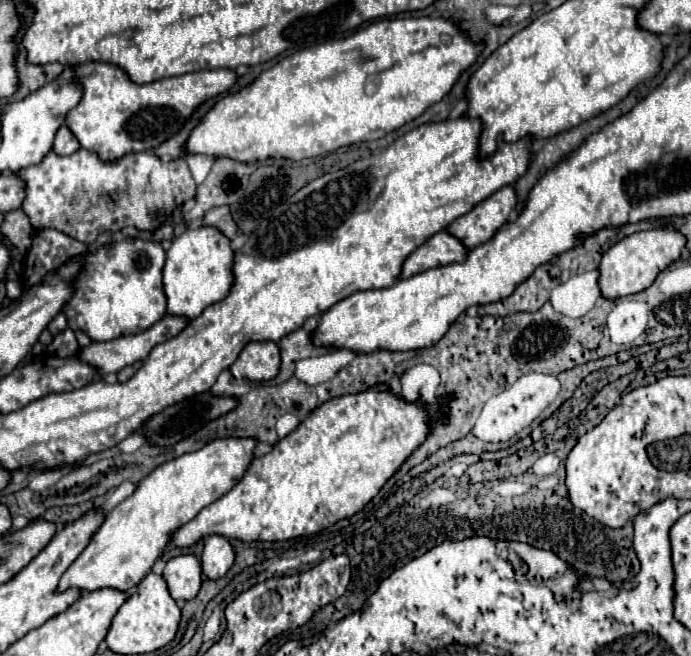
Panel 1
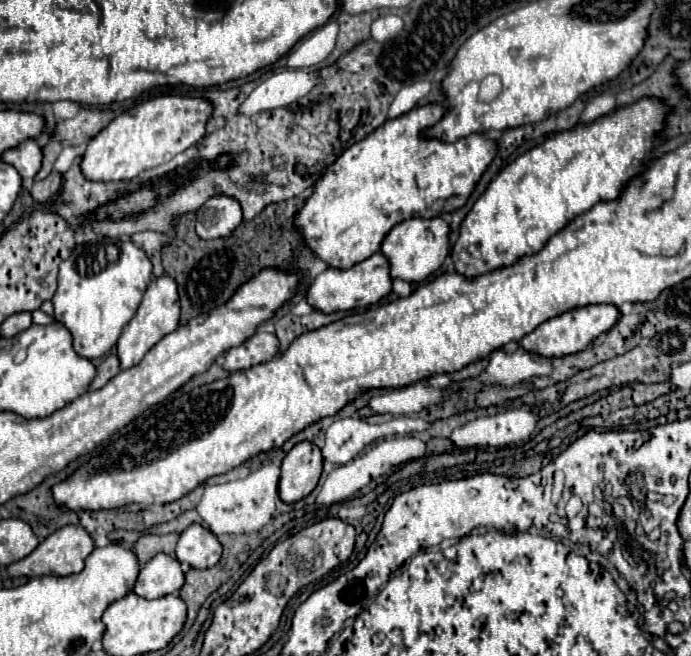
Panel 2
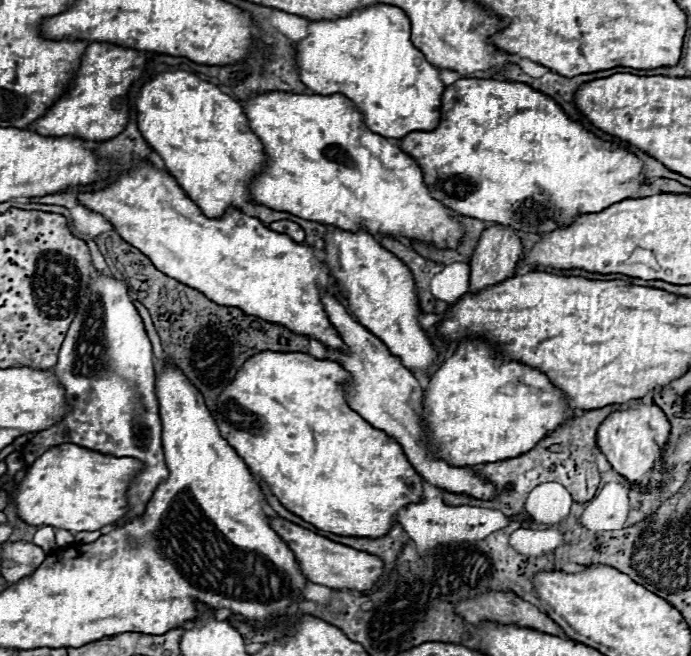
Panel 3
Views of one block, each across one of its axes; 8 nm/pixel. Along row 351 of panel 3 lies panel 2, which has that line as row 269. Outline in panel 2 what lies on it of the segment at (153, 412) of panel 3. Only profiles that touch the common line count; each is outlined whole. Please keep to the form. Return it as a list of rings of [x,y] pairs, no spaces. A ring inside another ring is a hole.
[[[98,236],[96,240],[72,250],[70,258],[60,264],[58,290],[52,304],[54,318],[70,330],[78,356],[96,360],[110,352],[122,328],[136,314],[150,278],[152,264],[144,250],[132,242],[116,242],[112,238]]]

